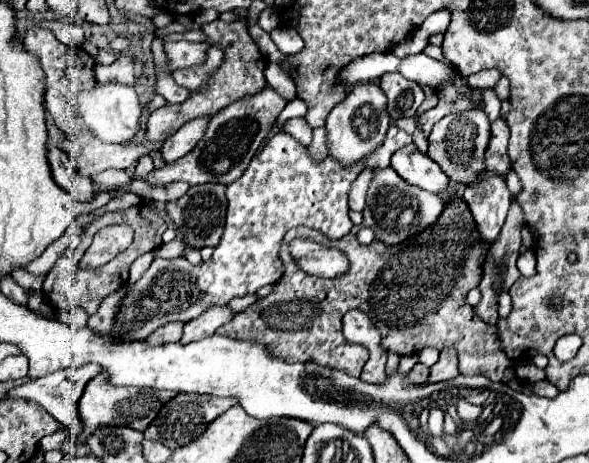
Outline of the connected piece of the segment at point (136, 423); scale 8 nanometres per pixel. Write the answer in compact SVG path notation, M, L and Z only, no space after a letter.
M99 374L89 380L85 386L85 394L81 396L79 410L81 410L81 420L85 422L85 430L81 432L81 438L77 438L77 444L85 444L89 440L89 434L101 426L129 426L133 430L145 430L151 420L157 416L161 406L173 398L175 392L171 390L143 390L143 388L127 388L127 386L111 386L107 384L107 376Z

